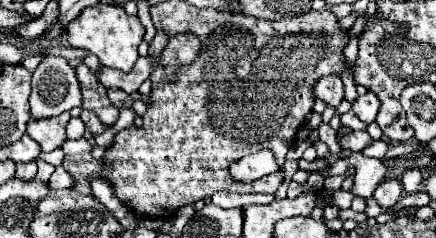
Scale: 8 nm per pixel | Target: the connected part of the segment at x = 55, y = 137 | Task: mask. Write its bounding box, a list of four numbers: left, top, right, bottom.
[27,114,71,152]

